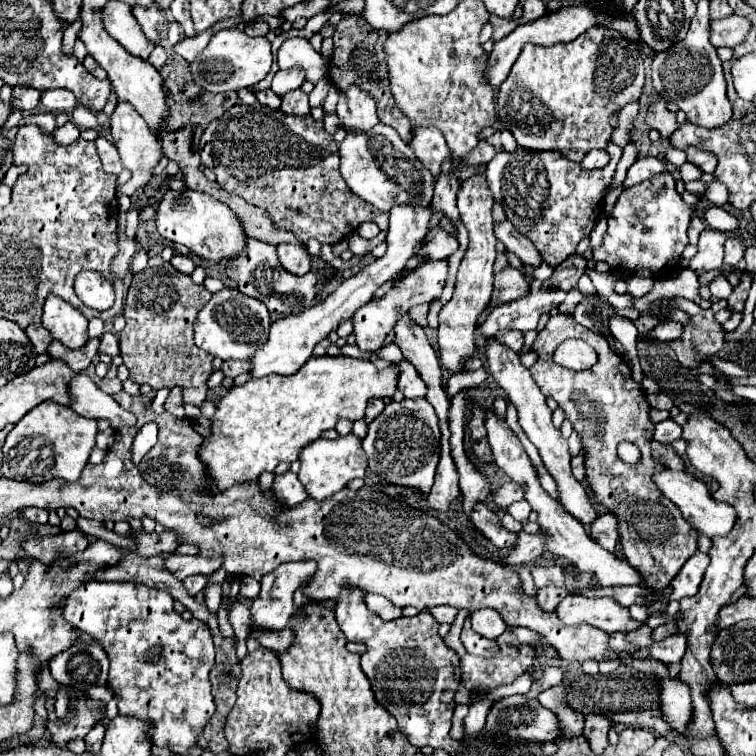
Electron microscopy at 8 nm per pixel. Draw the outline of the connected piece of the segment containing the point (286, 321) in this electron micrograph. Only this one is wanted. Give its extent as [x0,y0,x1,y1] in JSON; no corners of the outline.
[250,206,432,378]

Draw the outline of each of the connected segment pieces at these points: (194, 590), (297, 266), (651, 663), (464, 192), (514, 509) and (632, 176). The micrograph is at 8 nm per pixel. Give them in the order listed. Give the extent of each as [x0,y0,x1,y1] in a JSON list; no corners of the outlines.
[[182,574,208,596],[278,244,308,276],[628,658,692,734],[438,176,496,372],[506,499,532,521],[624,156,666,188]]

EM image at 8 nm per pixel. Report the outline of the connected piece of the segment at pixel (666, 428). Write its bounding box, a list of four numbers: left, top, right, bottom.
[654,418,682,442]

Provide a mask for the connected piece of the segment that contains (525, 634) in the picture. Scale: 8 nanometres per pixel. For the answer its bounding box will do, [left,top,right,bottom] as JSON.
[511,627,539,646]

